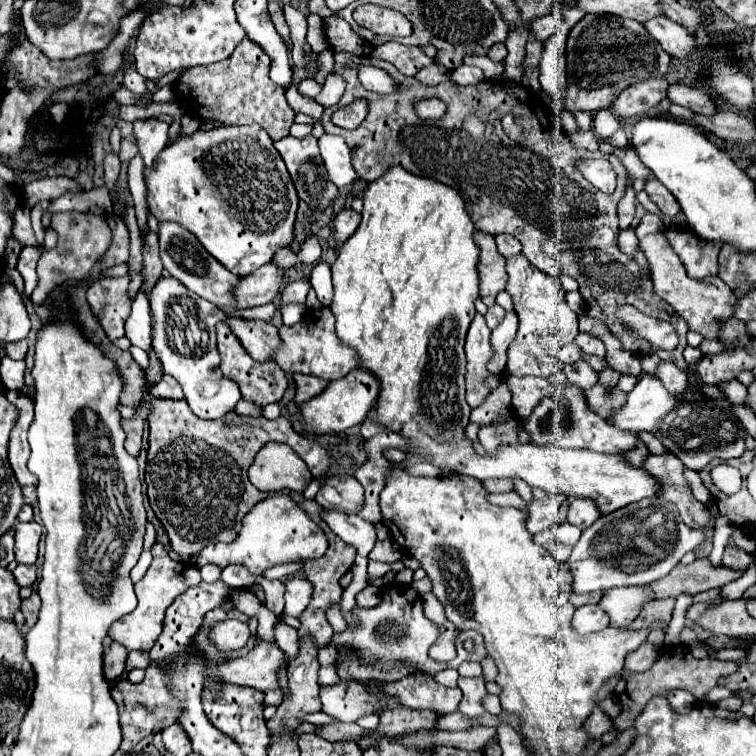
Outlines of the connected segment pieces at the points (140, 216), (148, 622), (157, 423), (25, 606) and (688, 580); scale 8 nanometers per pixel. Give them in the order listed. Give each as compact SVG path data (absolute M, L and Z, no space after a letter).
M137 155L131 163L129 163L129 189L135 201L135 209L137 209L137 221L139 227L147 227L147 215L149 215L149 207L145 203L145 179L143 179L143 159L141 155Z
M155 543L151 553L153 553L151 567L147 569L145 577L139 583L135 583L135 593L137 593L137 599L139 599L137 609L133 613L121 617L119 621L115 621L109 627L109 637L113 641L121 643L127 651L133 651L133 649L149 651L155 645L155 641L157 641L157 637L159 637L159 633L163 629L165 611L175 601L177 593L198 585L202 580L197 567L169 559L169 555L167 555L167 551L165 551L165 547L161 543Z
M151 399L151 415L149 415L149 451L147 451L147 469L145 469L145 483L147 483L147 497L151 503L151 509L155 511L155 517L165 527L171 549L179 553L181 561L189 561L193 555L197 555L207 543L231 543L241 527L243 515L261 499L267 497L263 491L255 491L255 487L249 483L247 469L251 461L251 453L255 453L255 445L265 445L267 441L279 441L287 445L315 445L313 437L297 435L291 427L291 423L285 417L277 417L273 421L263 417L249 417L245 419L237 415L235 411L227 413L223 419L205 421L199 419L189 407L187 401L155 401Z
M33 591L33 595L21 603L21 611L25 615L25 627L27 629L31 629L37 623L39 607L41 607L41 599L39 599L39 593L37 591Z
M695 559L691 565L677 565L667 577L651 583L659 591L659 597L679 597L683 593L697 595L707 589L719 589L735 579L739 579L743 571L733 571L725 565L711 565L709 559Z

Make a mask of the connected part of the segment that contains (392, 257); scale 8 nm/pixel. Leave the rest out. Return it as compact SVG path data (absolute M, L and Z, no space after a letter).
M389 167L389 171L379 177L377 181L369 183L365 189L365 199L363 199L365 207L361 213L361 225L357 227L357 231L351 235L351 239L347 239L347 243L343 243L337 261L331 267L333 273L333 289L335 289L335 297L329 305L329 309L335 315L335 333L341 339L341 343L345 343L347 347L351 347L353 351L357 351L359 355L359 369L369 371L371 375L377 377L379 381L379 395L377 401L373 405L373 409L367 413L367 419L385 427L387 431L399 433L401 437L407 437L407 455L417 455L423 461L439 467L441 471L449 471L449 473L457 473L457 475L467 475L479 481L485 479L523 479L529 487L539 487L545 489L549 493L569 493L571 497L589 497L595 499L597 507L601 509L601 513L611 513L617 511L633 501L641 501L641 499L649 499L649 497L659 497L663 493L661 483L647 473L641 467L633 467L623 455L605 455L605 453L597 453L591 449L563 449L559 445L535 445L535 443L527 443L527 445L499 445L495 449L495 453L491 455L479 455L473 449L473 441L465 437L465 427L469 425L469 413L471 407L465 401L465 373L467 373L467 361L465 361L465 335L469 329L469 323L475 315L475 305L473 301L479 297L479 275L477 275L477 261L479 261L479 249L475 247L473 241L473 231L475 225L471 223L471 219L467 219L467 211L463 211L463 199L459 197L459 193L453 187L447 187L443 183L437 183L433 179L423 179L423 177L415 177L409 171L403 171L403 167Z

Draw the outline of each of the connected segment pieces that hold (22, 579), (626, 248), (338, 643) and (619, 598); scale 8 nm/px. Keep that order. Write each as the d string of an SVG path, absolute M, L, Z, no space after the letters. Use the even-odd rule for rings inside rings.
M17 565L15 571L13 571L13 575L15 575L19 587L33 585L35 579L37 579L37 575L35 575L35 565Z
M631 227L623 229L623 231L619 233L619 245L621 245L621 251L623 251L625 255L633 255L635 249L637 249L637 245L639 245L639 239L637 239L637 235L635 235L635 229L631 229Z
M393 585L391 593L383 595L381 605L373 607L373 609L361 609L355 607L353 611L359 619L359 627L355 629L347 629L339 635L333 635L333 645L331 647L323 647L317 653L317 661L319 661L319 683L321 685L333 685L339 681L337 673L335 673L335 655L337 655L337 647L345 647L345 649L353 649L357 655L361 655L365 661L383 661L385 665L395 663L397 659L403 659L407 665L413 665L419 673L425 675L435 675L441 669L453 667L457 669L459 663L463 661L481 661L487 653L483 647L483 637L475 631L461 631L457 637L457 657L449 663L441 663L429 657L429 647L435 643L439 629L435 623L431 623L429 619L425 619L425 615L421 613L421 597L405 585ZM471 639L473 641L473 651L467 651L463 647L463 643Z
M613 587L609 589L599 605L611 615L613 627L627 627L643 609L645 603L657 599L647 587Z

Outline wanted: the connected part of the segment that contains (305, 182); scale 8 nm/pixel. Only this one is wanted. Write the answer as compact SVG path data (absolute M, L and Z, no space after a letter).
M307 135L303 139L295 139L295 137L285 137L281 141L275 143L275 149L281 153L289 175L293 179L293 185L297 189L297 195L301 201L307 203L307 207L313 213L323 213L337 197L339 197L339 189L333 185L333 181L329 179L325 167L323 167L323 159L319 155L319 147L317 147L317 139L313 135Z

